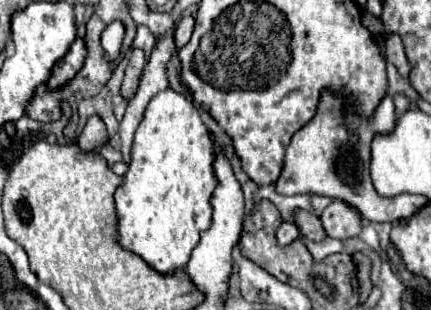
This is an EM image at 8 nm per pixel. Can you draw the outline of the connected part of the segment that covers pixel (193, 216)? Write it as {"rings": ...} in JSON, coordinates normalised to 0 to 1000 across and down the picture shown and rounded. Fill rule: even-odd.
{"rings":[[[397,284],[355,310],[313,426],[290,594],[267,619],[281,794],[323,819],[364,877],[387,884],[425,865],[462,755],[490,735],[494,523],[499,458],[448,329]]]}

